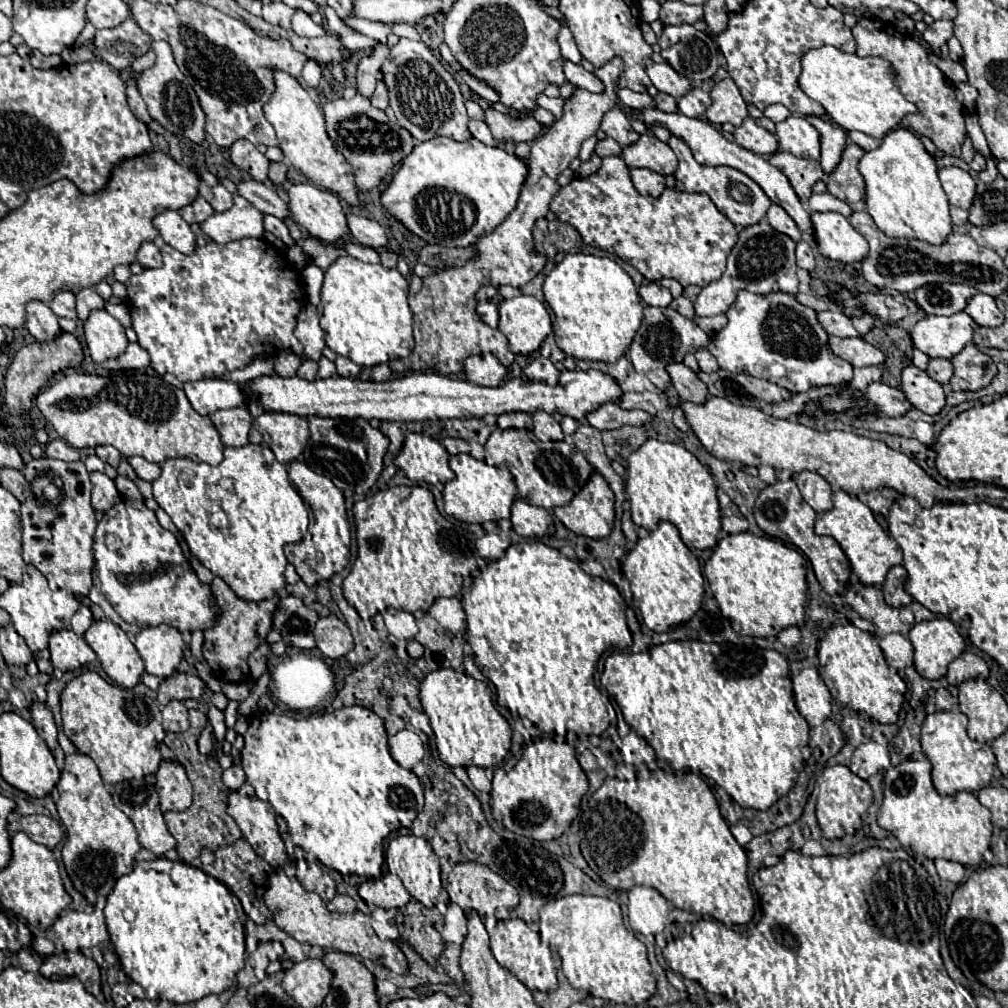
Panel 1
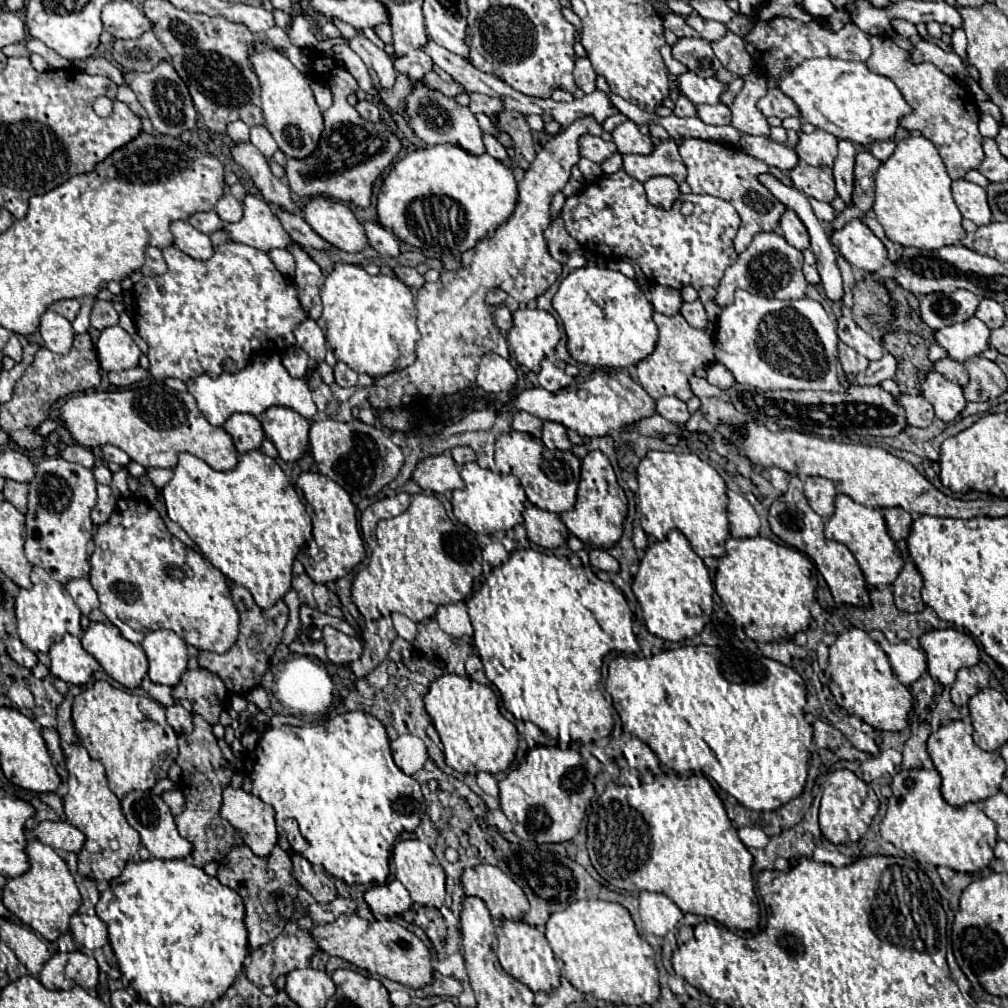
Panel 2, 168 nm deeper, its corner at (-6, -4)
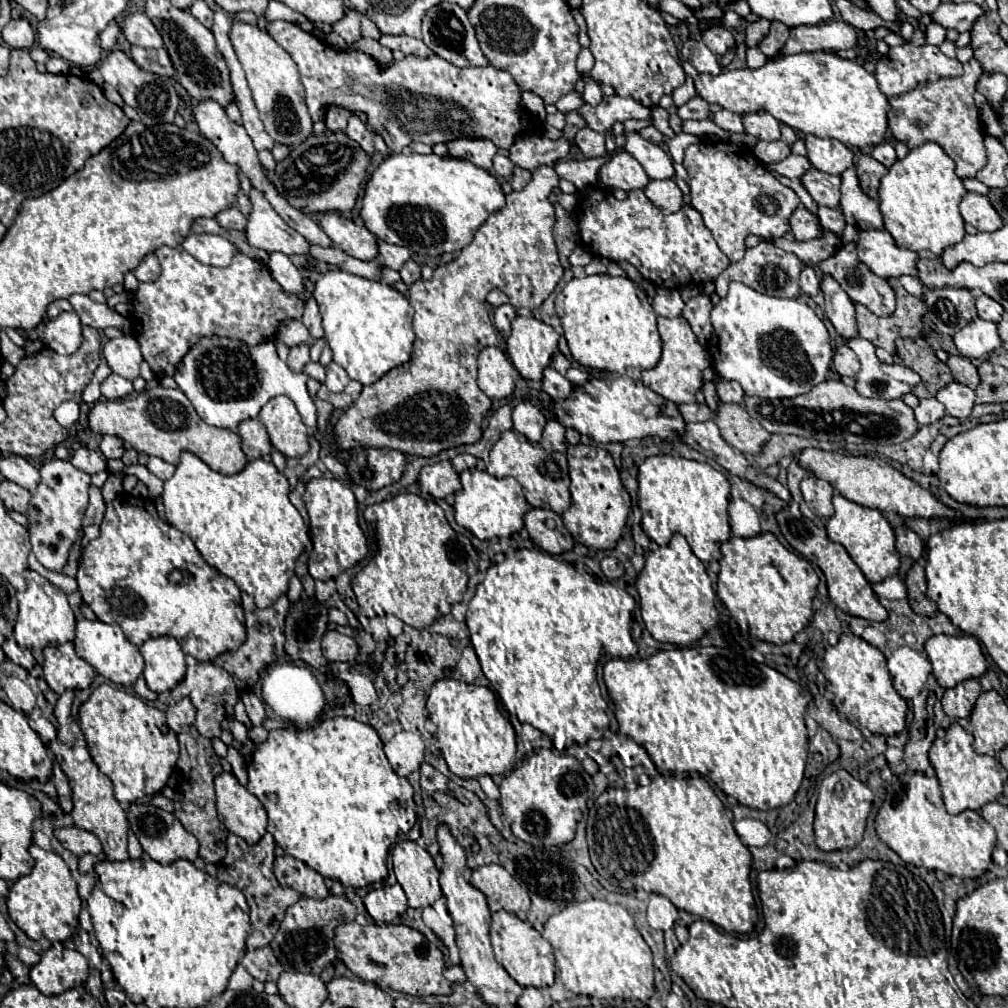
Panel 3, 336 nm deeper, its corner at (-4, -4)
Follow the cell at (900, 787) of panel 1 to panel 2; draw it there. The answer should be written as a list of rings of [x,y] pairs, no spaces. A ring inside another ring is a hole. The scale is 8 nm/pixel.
[[[936,769],[898,771],[890,787],[892,797],[888,799],[888,811],[880,823],[880,835],[886,841],[918,861],[936,867],[946,865],[960,873],[974,873],[990,863],[998,841],[994,821],[988,819],[976,803],[966,803],[964,807],[948,805],[940,793],[940,773]]]

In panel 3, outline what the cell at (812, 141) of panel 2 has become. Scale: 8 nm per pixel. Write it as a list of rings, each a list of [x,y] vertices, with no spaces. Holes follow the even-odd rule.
[[[806,135],[806,149],[812,167],[822,173],[842,175],[854,165],[854,151],[836,139],[820,139],[814,135]]]

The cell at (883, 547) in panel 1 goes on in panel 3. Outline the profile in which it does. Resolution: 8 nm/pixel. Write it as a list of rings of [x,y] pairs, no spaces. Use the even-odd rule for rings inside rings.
[[[834,495],[832,503],[834,503],[834,515],[826,521],[828,537],[846,547],[848,555],[860,567],[860,571],[870,583],[880,583],[882,579],[896,575],[900,567],[900,555],[894,547],[894,529],[884,519],[884,515],[878,509],[862,507],[854,501],[848,501],[842,495]]]

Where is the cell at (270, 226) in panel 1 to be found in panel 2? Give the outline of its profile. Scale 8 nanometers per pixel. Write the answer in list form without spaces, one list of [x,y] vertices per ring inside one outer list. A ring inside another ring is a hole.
[[[292,243],[288,247],[288,251],[296,259],[294,283],[296,283],[296,289],[300,295],[300,303],[302,303],[304,311],[308,313],[308,317],[316,321],[322,313],[322,301],[320,301],[320,291],[324,285],[322,271],[320,271],[318,263],[304,251],[304,247],[300,243]]]

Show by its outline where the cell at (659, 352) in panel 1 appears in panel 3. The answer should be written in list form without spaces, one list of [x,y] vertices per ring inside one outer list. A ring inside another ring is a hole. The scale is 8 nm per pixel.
[[[658,317],[658,331],[662,337],[662,357],[660,363],[654,369],[642,371],[642,381],[646,387],[662,395],[664,399],[670,399],[674,403],[694,403],[696,391],[702,387],[702,371],[710,367],[710,359],[706,349],[698,343],[694,337],[688,321],[684,317],[666,319]]]

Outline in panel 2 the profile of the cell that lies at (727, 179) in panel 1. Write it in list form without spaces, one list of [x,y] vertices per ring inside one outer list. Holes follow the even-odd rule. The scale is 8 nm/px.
[[[684,139],[680,145],[680,155],[684,159],[684,165],[688,167],[688,177],[686,183],[690,185],[692,193],[708,193],[714,197],[720,197],[728,203],[732,203],[732,207],[738,211],[742,223],[738,229],[738,235],[734,239],[734,247],[738,253],[742,253],[752,237],[756,233],[762,231],[774,231],[782,213],[786,211],[786,207],[774,199],[772,193],[768,193],[768,189],[756,179],[760,173],[774,173],[776,177],[784,179],[784,173],[778,171],[776,167],[768,167],[766,163],[738,151],[736,147],[730,145],[718,145],[718,143],[710,143],[710,141],[702,141],[702,139]]]

